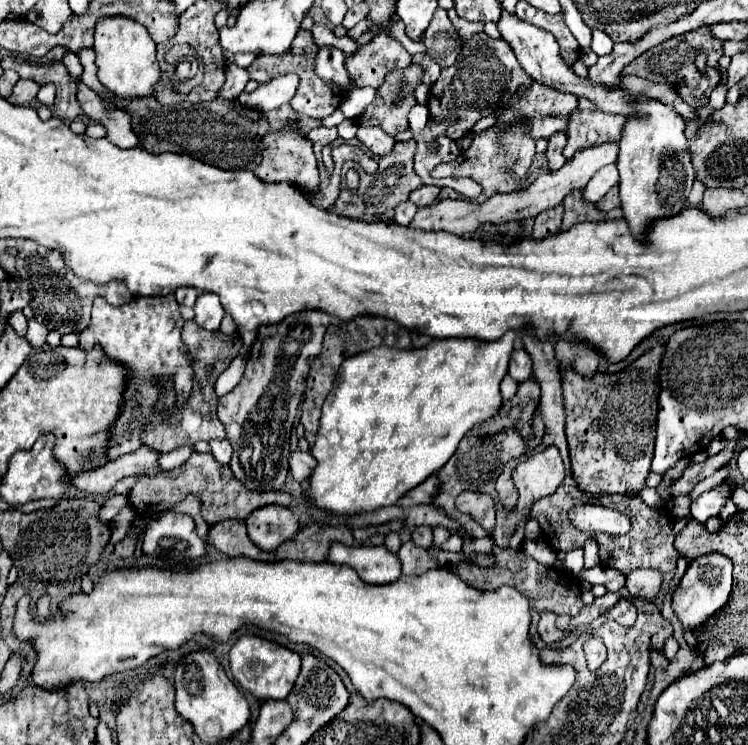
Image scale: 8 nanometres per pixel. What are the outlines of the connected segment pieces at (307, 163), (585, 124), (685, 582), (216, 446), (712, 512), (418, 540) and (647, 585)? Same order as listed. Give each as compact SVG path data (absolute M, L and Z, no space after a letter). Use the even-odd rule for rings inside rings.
M288 130L288 132L268 132L264 136L264 152L262 152L262 162L254 170L254 174L268 184L276 182L288 182L300 188L306 194L316 194L320 188L320 178L318 178L318 166L316 158L312 152L312 142L300 134L298 130Z
M576 110L570 118L568 118L568 126L566 126L566 148L564 148L564 156L572 158L572 154L580 148L590 148L590 146L598 146L610 140L620 140L620 132L624 130L624 116L616 116L616 114L608 114L608 112L600 112L596 110L594 116Z
M720 554L698 556L694 560L694 570L690 564L672 596L672 610L682 622L684 630L696 630L728 602L730 592L732 592L732 560Z
M210 440L210 446L212 446L212 456L220 464L230 464L230 460L232 460L232 444L228 440Z
M724 482L722 486L714 488L714 490L708 490L704 494L700 494L692 506L690 506L690 512L692 512L692 518L700 524L706 524L708 518L712 516L718 516L720 508L724 506L724 500L732 494L732 482Z
M428 526L414 528L414 532L412 532L412 542L414 542L416 546L432 546L432 528L428 528Z
M636 570L626 576L626 588L630 596L640 596L646 600L654 600L658 596L662 584L662 574L656 570Z

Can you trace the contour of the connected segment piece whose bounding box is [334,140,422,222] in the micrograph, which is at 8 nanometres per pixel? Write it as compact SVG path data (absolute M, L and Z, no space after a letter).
M408 140L408 142L398 142L394 152L388 156L370 154L378 162L376 174L368 174L364 170L358 170L360 172L358 192L350 192L346 188L346 180L342 180L342 184L340 184L342 192L334 204L336 214L352 218L352 220L364 220L364 222L388 222L388 220L392 222L396 204L406 202L410 192L414 192L416 188L422 186L422 178L414 172L414 150L416 150L416 142Z

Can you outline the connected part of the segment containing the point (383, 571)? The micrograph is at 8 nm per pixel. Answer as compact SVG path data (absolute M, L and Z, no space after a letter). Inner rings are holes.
M332 542L328 550L328 560L352 566L368 584L388 584L402 576L398 556L388 552L386 546L346 546Z

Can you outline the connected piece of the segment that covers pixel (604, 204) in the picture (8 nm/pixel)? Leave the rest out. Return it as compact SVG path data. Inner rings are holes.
M614 186L602 200L598 200L598 206L600 206L600 210L604 210L604 212L610 212L610 210L614 210L614 208L618 208L620 206L620 198L618 198L618 186Z

